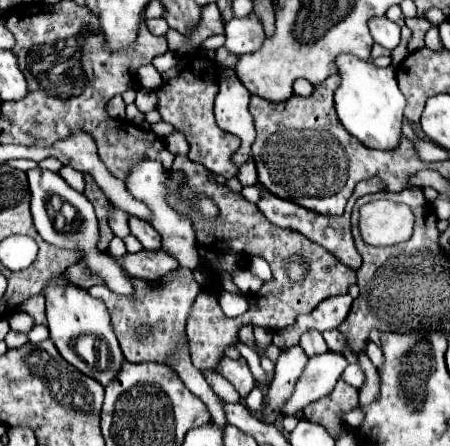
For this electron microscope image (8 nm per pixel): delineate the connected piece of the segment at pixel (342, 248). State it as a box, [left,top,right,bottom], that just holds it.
[257,177,385,269]

